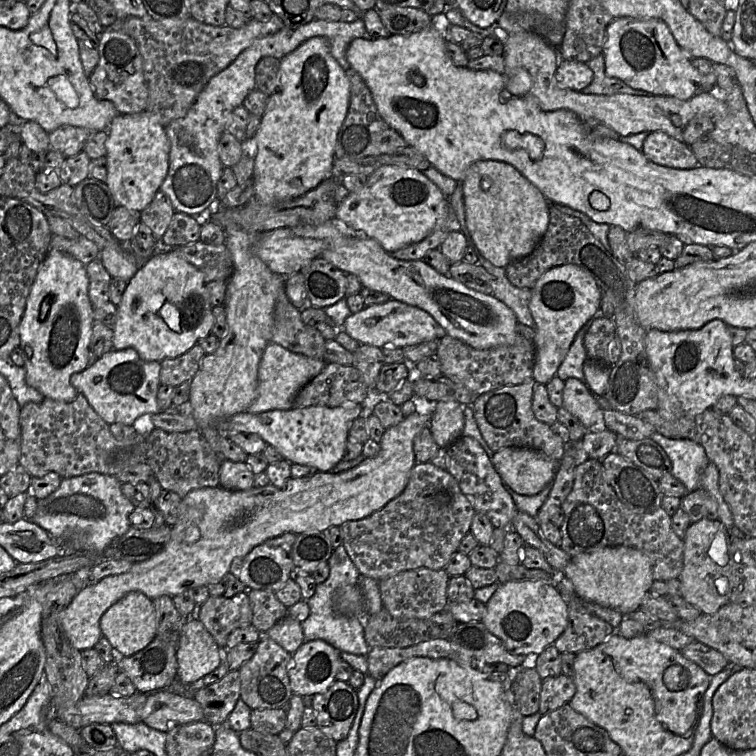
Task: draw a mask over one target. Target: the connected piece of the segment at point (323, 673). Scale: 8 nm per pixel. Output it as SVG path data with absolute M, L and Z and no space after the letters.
M317 639L304 642L292 655L288 669L294 695L309 696L326 692L336 681L340 652Z

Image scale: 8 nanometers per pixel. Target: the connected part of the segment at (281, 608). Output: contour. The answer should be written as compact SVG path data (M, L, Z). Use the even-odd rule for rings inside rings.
M249 590L253 618L251 625L259 632L266 633L272 626L288 614L288 608L267 590Z

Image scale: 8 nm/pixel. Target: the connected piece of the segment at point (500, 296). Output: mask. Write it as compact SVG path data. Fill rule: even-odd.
M481 255L477 264L483 266L492 276L491 295L509 307L519 323L535 329L535 322L529 309L532 289L514 286L508 280L504 267L494 266Z

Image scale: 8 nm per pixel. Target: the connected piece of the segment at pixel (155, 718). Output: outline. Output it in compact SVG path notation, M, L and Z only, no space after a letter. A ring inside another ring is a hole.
M169 689L148 694L141 717L144 724L165 733L177 725L205 721L203 709L197 701Z

